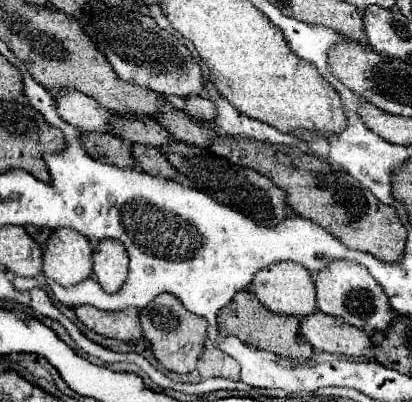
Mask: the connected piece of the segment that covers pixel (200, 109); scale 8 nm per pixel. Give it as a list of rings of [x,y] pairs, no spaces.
[[[192,95],[184,99],[184,111],[194,119],[204,119],[204,121],[212,121],[216,117],[214,103],[202,95]]]

